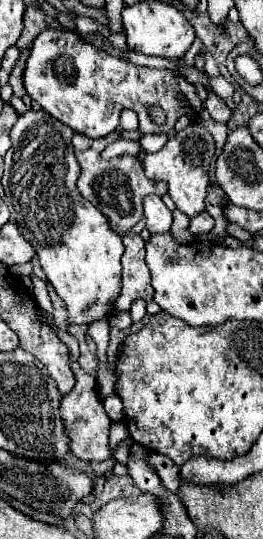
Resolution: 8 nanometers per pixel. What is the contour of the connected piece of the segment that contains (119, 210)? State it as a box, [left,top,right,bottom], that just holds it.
[72,129,168,235]

